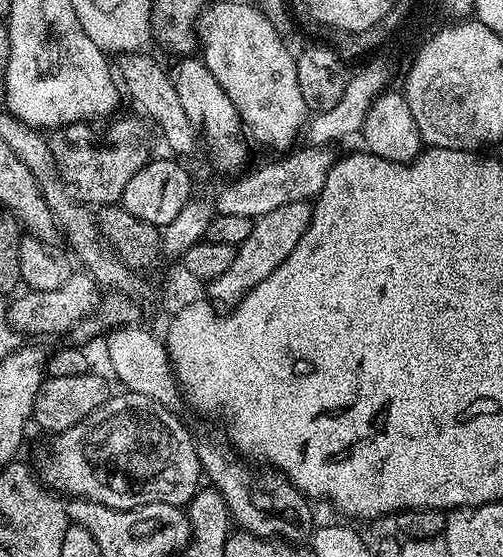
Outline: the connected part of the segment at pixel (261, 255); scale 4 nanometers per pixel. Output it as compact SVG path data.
M304 200L287 202L287 206L271 210L271 214L258 216L251 226L251 234L247 234L247 238L243 238L243 242L237 245L231 266L227 266L227 270L219 274L219 278L208 281L208 299L217 306L238 304L252 288L263 282L263 278L267 278L267 274L271 274L285 261L287 254L291 254L295 246L299 246L299 238L303 238L303 234L309 229L312 217L312 203Z

